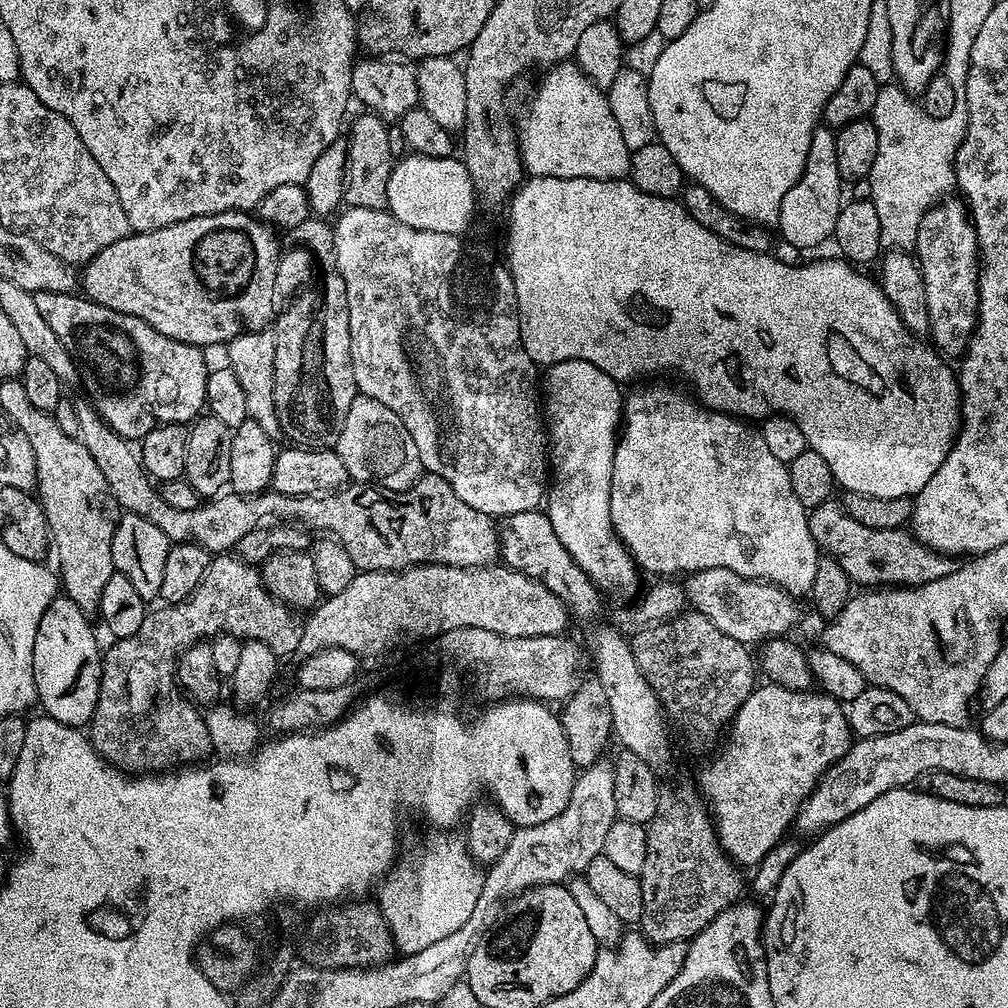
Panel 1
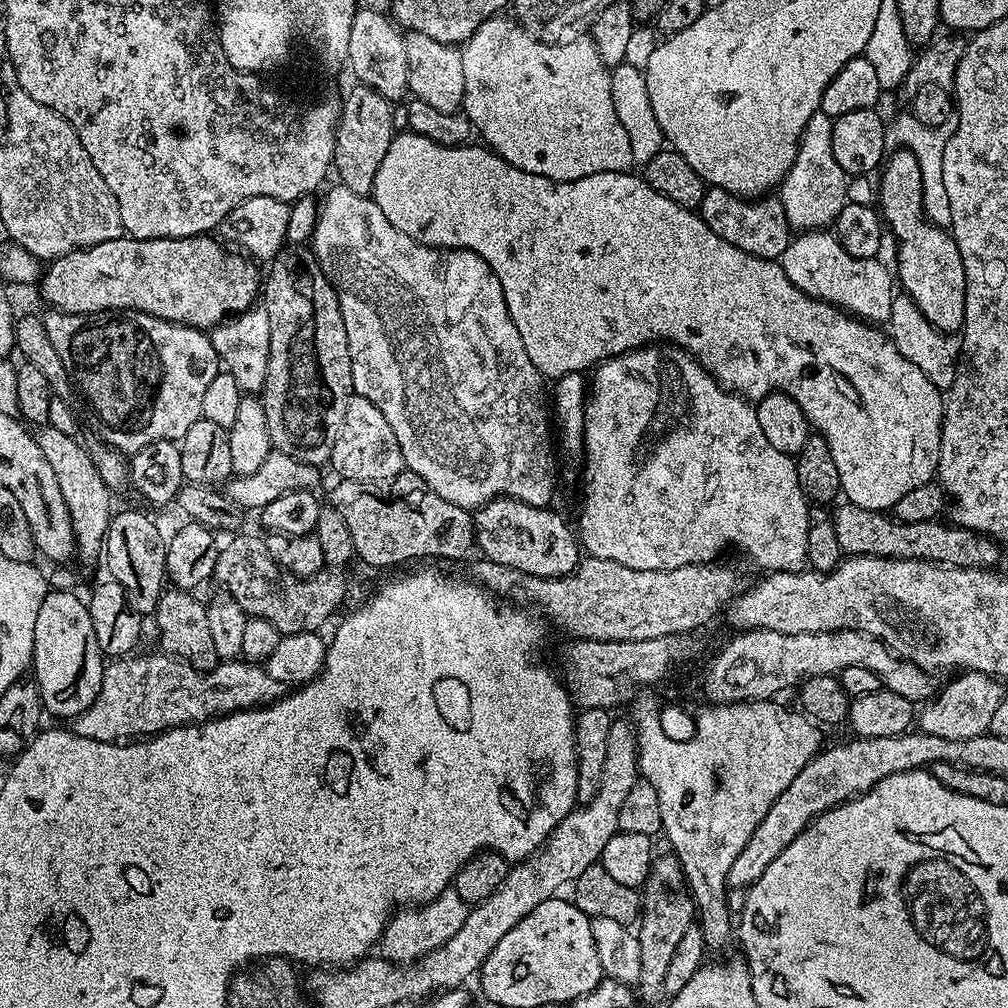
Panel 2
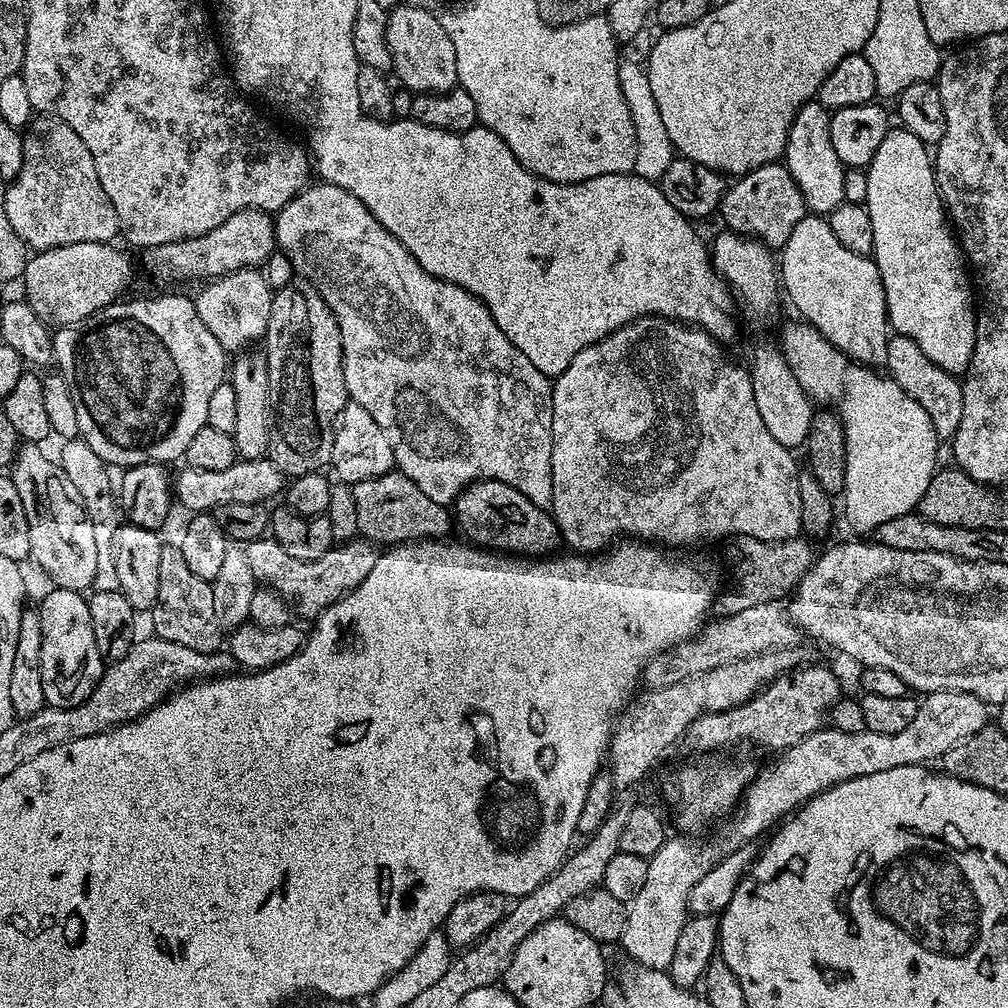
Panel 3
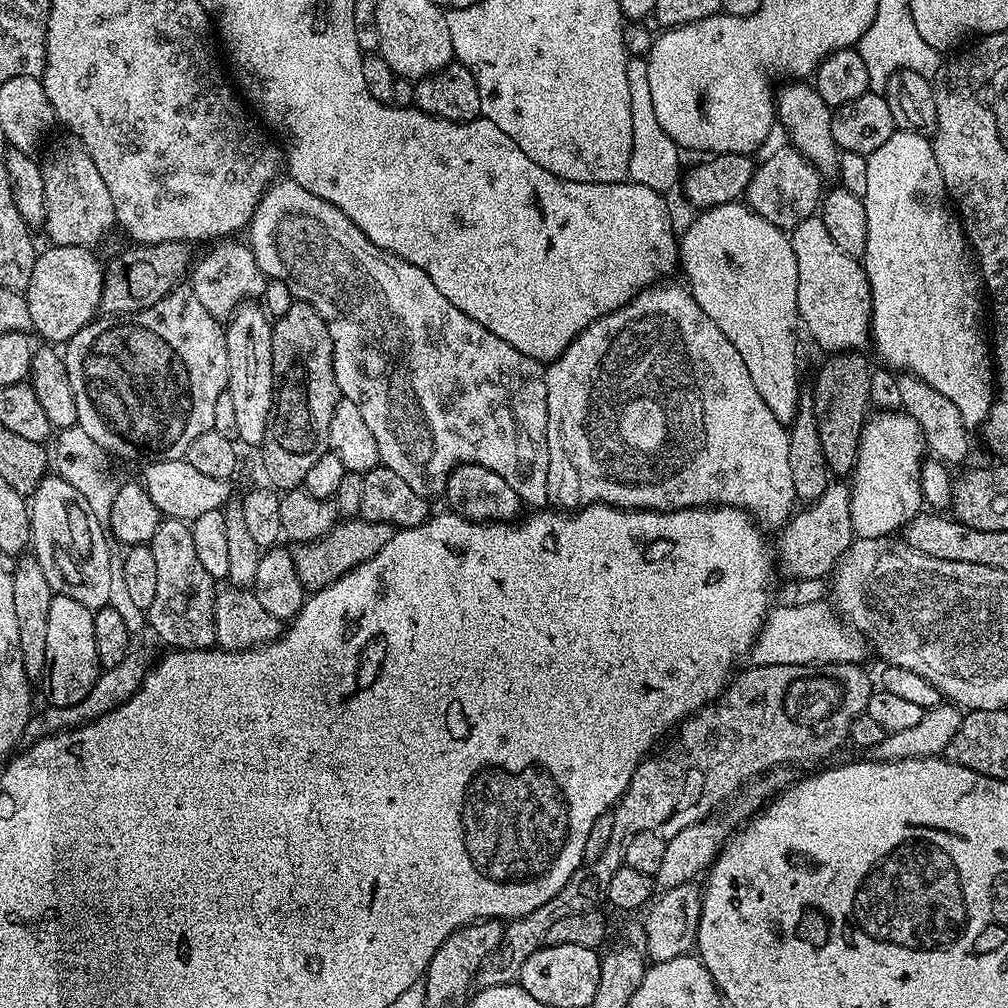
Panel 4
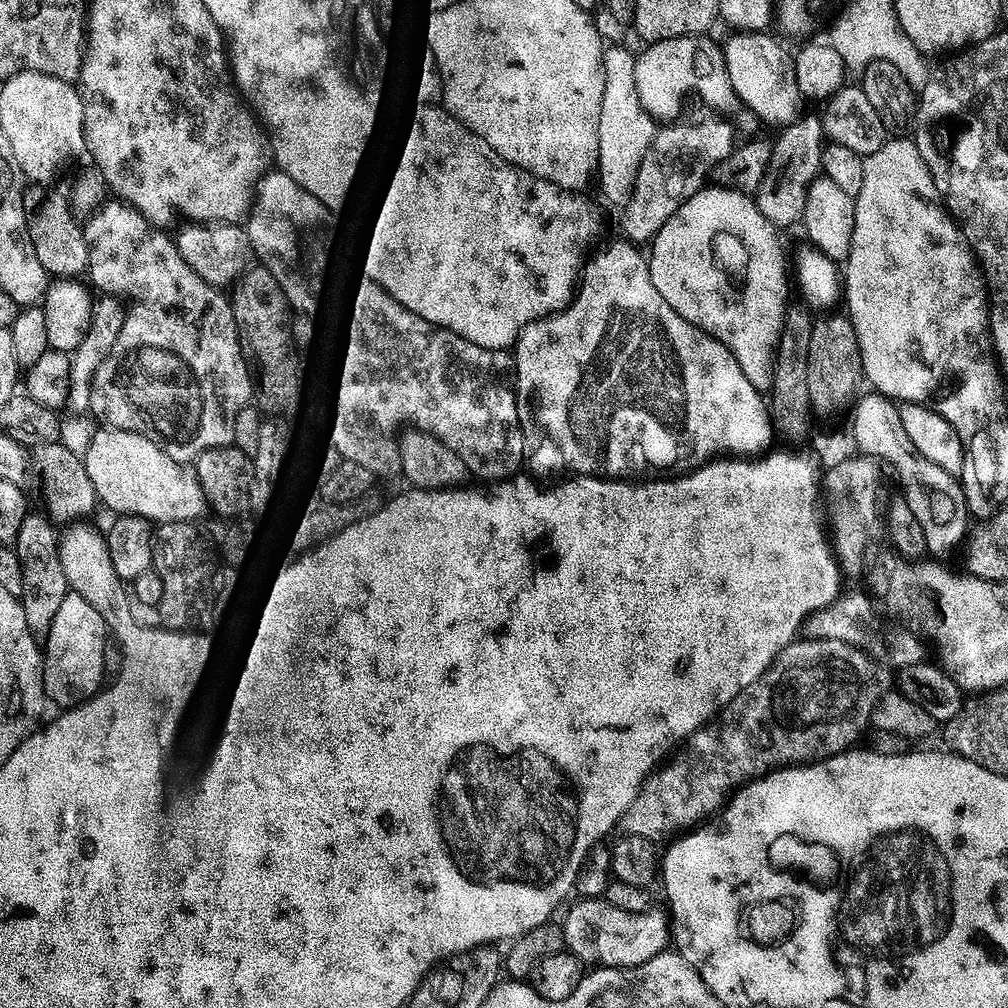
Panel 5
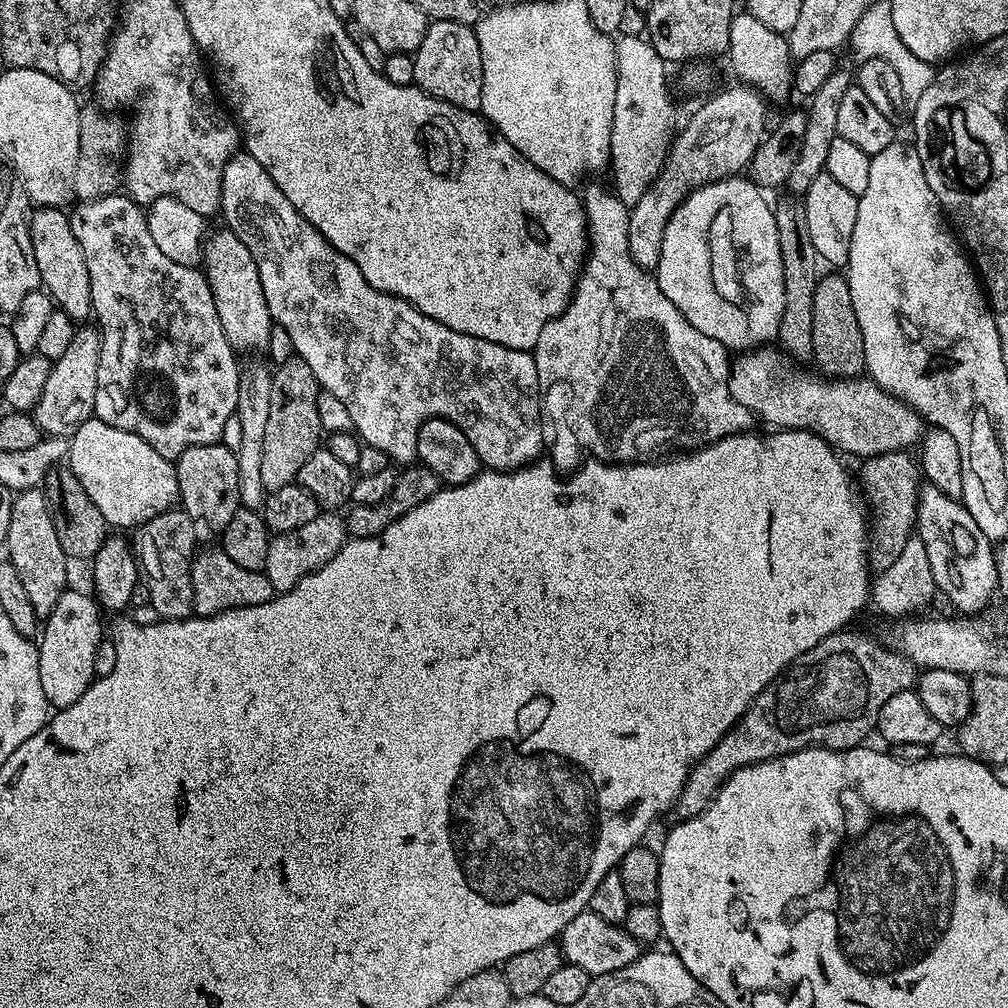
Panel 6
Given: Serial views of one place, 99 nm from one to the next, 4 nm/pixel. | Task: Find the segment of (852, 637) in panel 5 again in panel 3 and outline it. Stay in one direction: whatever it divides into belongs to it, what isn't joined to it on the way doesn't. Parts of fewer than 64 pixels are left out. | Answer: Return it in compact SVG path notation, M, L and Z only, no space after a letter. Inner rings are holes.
M779 603L750 606L750 610L742 610L733 616L720 616L716 620L714 624L709 623L699 636L652 657L644 668L643 683L649 684L647 687L652 690L678 686L678 682L686 682L735 660L760 656L763 652L795 649L795 644L802 640L800 629L792 623L787 611Z

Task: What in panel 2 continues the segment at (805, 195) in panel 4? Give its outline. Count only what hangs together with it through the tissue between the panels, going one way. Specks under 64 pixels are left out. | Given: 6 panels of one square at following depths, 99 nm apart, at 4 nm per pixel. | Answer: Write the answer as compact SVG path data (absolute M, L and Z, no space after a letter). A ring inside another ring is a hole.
M705 187L704 197L698 209L698 215L730 246L738 246L738 250L746 250L746 254L754 254L758 258L779 261L790 241L790 229L786 210L782 210L779 195L772 194L765 200L743 200L743 195L727 192L721 188Z

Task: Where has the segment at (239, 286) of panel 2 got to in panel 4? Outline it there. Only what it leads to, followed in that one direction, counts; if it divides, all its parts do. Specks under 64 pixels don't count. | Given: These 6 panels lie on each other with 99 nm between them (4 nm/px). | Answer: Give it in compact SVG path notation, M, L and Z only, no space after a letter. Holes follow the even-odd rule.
M48 246L34 262L34 274L30 274L30 286L26 289L30 306L32 332L41 341L63 345L82 326L97 319L102 298L105 265L95 256L91 247Z

